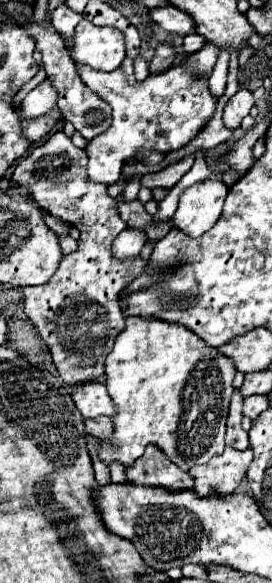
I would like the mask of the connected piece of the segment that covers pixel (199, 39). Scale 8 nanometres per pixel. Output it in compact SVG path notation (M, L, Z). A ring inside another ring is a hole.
M191 33L184 37L182 48L186 53L193 54L195 50L201 50L206 42L207 40L203 36L197 33Z

